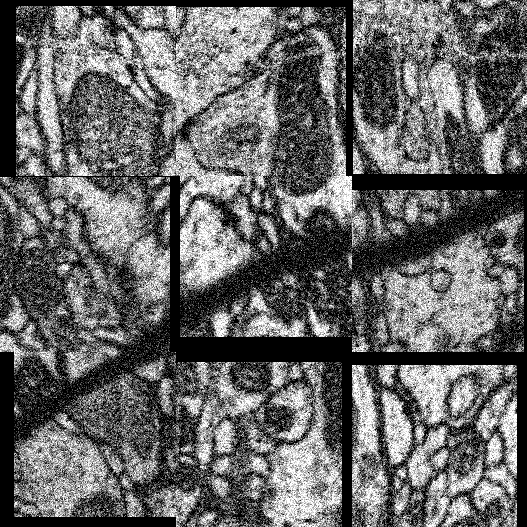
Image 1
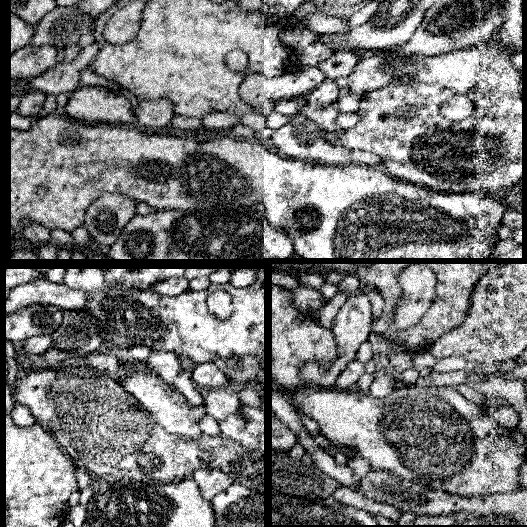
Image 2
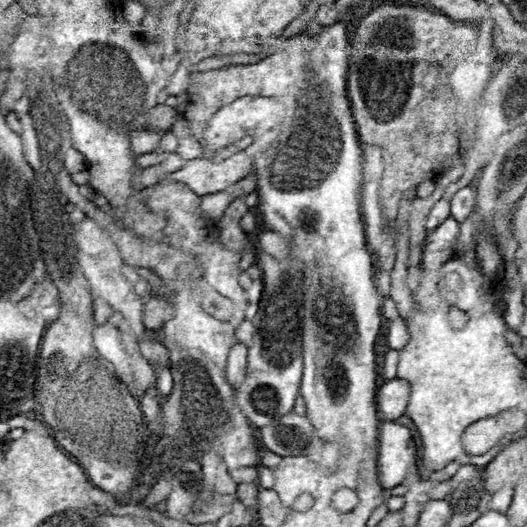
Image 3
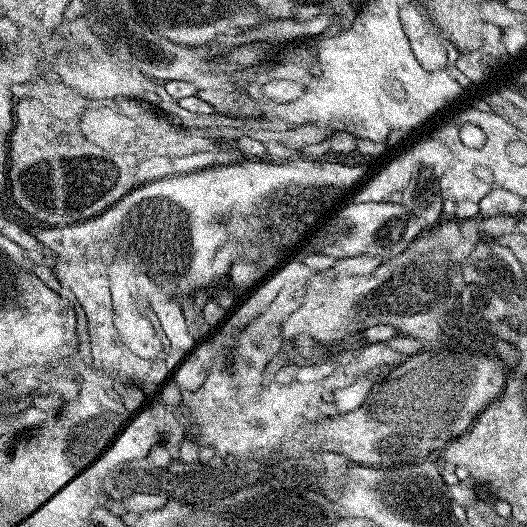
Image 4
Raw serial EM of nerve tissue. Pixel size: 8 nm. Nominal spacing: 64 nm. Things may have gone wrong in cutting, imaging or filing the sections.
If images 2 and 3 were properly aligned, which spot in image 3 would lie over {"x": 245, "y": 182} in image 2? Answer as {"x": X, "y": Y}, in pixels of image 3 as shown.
{"x": 337, "y": 300}

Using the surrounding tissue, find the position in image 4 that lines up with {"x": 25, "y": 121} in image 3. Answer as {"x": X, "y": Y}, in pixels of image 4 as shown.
{"x": 126, "y": 504}

